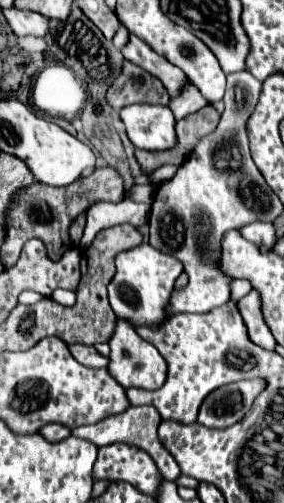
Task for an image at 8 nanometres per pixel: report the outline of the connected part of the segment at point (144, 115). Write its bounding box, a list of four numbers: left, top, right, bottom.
[119,104,177,150]

